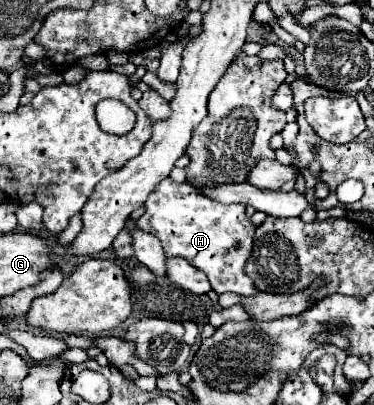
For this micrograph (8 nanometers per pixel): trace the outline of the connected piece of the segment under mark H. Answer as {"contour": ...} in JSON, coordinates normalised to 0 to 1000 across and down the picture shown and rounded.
{"contour":[[[444,442],[390,491],[390,526],[364,546],[364,556],[412,575],[433,595],[444,635],[492,635],[524,664],[545,669],[583,728],[620,719],[647,733],[674,733],[690,723],[679,694],[652,669],[658,644],[674,630],[684,570],[679,551],[658,531],[658,506],[599,506],[540,486],[508,467],[508,452],[465,452],[460,442]]]}

